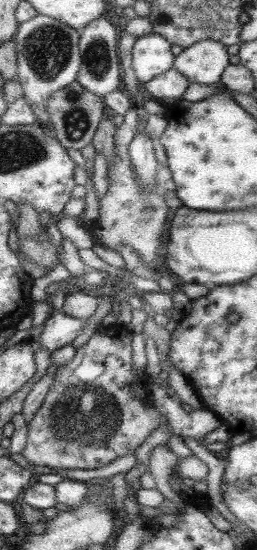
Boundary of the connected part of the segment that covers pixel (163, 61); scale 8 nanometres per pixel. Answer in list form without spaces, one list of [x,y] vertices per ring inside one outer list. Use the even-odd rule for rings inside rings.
[[[153,32],[136,38],[132,67],[139,82],[149,82],[173,66],[176,56],[171,53],[171,45],[164,36]]]

